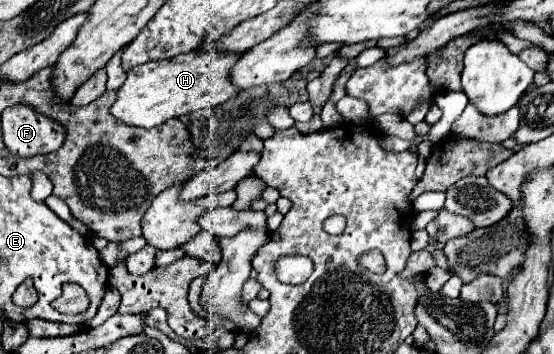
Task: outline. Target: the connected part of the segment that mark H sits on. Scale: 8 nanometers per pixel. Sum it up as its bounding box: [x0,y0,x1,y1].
[110,52,240,128]

